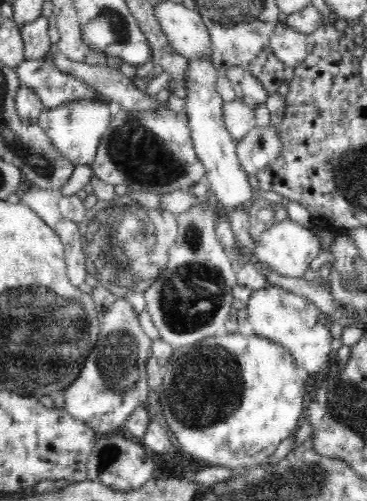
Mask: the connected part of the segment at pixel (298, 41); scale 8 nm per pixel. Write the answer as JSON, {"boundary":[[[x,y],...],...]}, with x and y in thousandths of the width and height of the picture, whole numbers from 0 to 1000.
{"boundary":[[[774,44],[757,46],[747,54],[744,68],[736,70],[736,96],[747,110],[774,126],[777,134],[812,134],[828,126],[837,102],[834,68],[779,50]]]}

